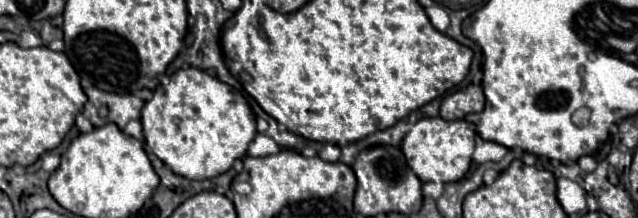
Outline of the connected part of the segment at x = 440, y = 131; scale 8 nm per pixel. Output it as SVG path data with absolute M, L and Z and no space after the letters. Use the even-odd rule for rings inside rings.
M422 118L404 136L402 152L406 156L406 162L422 182L448 184L462 180L464 174L470 170L474 140L476 140L476 128L466 120L448 122L442 118Z

